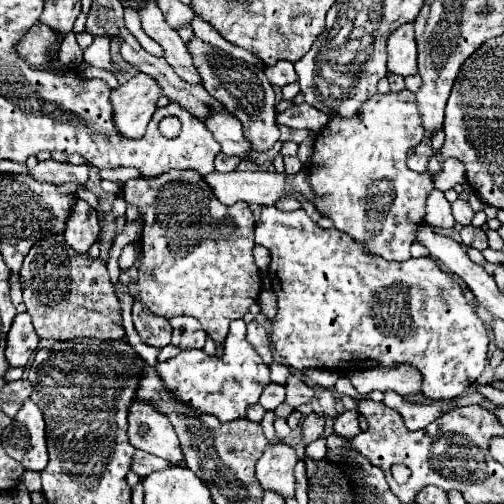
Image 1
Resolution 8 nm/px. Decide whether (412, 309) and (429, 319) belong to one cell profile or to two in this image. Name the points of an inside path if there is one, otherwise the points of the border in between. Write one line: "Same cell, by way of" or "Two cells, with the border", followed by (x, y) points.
Same cell, by way of (427, 324)

